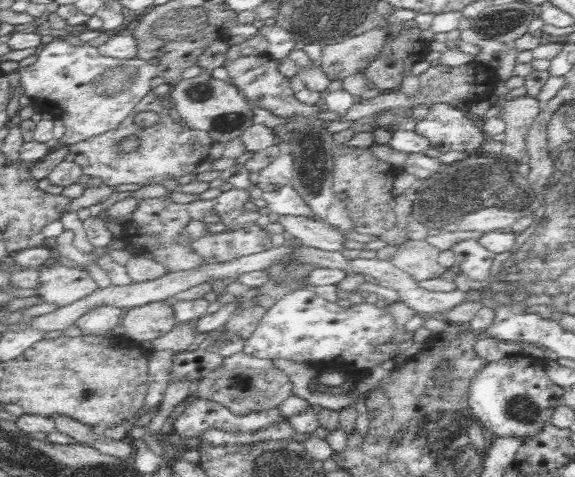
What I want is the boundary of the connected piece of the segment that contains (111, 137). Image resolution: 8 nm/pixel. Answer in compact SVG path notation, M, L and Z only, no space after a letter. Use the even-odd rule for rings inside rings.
M149 91L116 128L69 146L69 155L65 160L77 163L84 175L101 178L102 184L113 187L123 184L158 185L165 180L179 180L192 173L209 158L215 141L209 133L191 129L185 123L173 119L173 115L169 115L169 110L161 104L161 98ZM141 111L153 111L160 115L160 119L155 125L141 127L135 124L135 115ZM136 136L137 147L118 153L118 144Z

